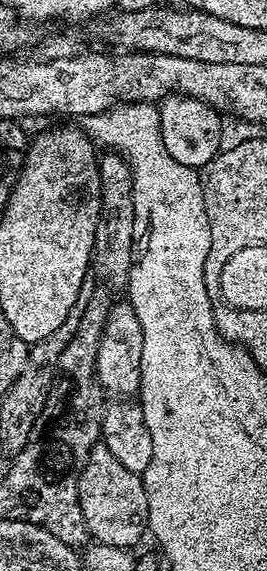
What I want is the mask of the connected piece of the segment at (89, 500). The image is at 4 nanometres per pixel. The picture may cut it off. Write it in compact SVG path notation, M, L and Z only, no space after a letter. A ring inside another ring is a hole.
M102 443L92 446L84 466L80 468L78 499L86 519L88 536L95 544L131 550L132 545L146 537L148 500L143 476L122 467L122 463L118 463L118 459L114 459Z

